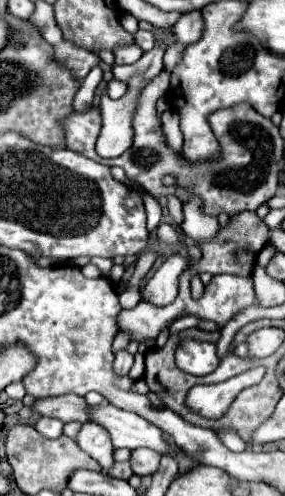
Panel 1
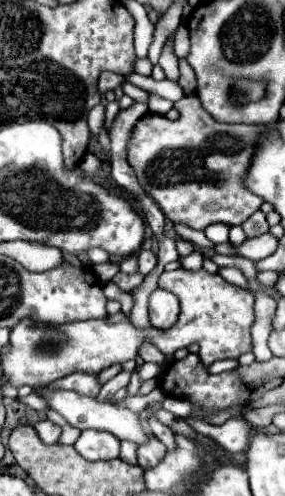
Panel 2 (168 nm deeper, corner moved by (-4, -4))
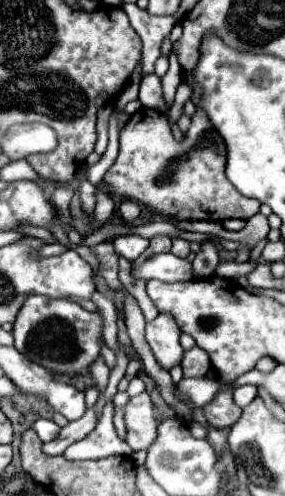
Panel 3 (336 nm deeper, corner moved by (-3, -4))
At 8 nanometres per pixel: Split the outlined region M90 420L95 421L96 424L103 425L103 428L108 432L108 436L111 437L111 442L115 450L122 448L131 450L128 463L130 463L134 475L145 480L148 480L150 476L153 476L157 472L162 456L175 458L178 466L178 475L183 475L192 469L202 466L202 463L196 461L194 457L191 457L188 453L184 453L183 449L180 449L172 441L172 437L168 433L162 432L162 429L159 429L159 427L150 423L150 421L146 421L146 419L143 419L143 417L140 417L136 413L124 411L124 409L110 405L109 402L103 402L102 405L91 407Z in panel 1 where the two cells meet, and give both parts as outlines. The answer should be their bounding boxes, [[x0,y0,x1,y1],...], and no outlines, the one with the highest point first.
[[90,402,202,475],[128,448,161,480]]

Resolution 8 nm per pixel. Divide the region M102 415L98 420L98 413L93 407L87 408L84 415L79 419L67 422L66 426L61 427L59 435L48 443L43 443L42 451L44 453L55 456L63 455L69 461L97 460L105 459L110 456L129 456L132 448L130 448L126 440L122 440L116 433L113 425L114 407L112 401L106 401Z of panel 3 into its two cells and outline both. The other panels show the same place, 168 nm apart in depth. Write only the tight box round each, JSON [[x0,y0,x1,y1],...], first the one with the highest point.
[[64,401,130,461],[42,406,99,456]]

